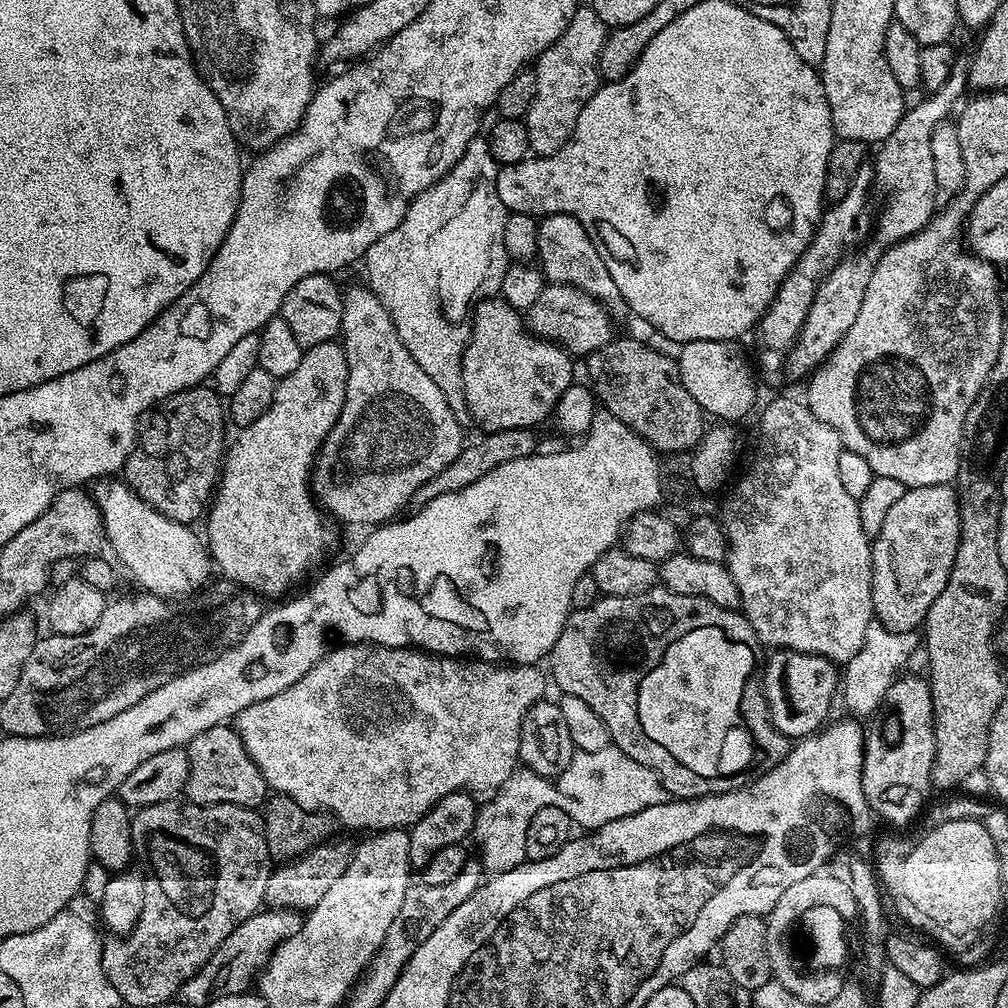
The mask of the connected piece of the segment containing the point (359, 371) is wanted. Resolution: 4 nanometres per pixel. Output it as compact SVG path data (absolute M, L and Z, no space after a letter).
M361 286L344 292L340 331L348 367L346 402L342 406L338 422L330 430L330 434L324 439L324 445L320 447L320 453L316 455L311 483L319 503L341 525L379 526L399 517L407 509L408 499L414 492L430 482L434 474L446 470L446 466L450 466L454 458L458 458L462 447L462 425L454 418L442 390L438 390L426 370L422 370L422 366L418 366L418 362L410 358L410 350L406 350L402 338L398 338L398 330L394 330L394 322L386 306L382 306L371 288Z

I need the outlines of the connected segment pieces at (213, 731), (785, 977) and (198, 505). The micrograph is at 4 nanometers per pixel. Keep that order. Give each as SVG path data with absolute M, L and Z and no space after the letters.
M228 724L210 726L210 730L202 730L198 738L187 744L190 758L190 774L186 796L194 804L233 804L243 808L259 809L267 801L270 789L262 770L250 758L242 738L235 727Z
M817 874L794 882L778 902L774 902L767 917L768 961L772 964L772 974L780 983L785 984L802 1002L823 1006L844 989L845 977L840 977L844 959L848 956L848 943L854 940L854 925L857 923L857 908L853 894L830 874Z
M197 386L167 396L147 413L139 429L136 445L123 466L123 479L128 487L136 491L140 500L146 501L166 518L176 520L179 524L195 525L195 520L205 515L222 472L222 457L226 452L224 424L226 425L226 408L215 387Z

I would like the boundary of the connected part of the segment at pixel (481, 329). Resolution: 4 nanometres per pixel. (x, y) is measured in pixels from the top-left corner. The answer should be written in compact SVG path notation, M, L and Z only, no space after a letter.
M491 298L481 301L475 308L475 316L472 317L472 333L468 339L468 345L462 358L462 386L464 387L464 400L468 404L468 415L473 421L477 420L481 424L484 432L497 432L498 430L510 430L511 428L535 429L535 424L540 424L544 419L551 417L556 410L556 404L562 398L563 392L574 384L572 378L573 357L565 348L559 344L552 344L540 336L533 336L528 331L528 325L525 317L517 312L514 306L510 306L503 298Z

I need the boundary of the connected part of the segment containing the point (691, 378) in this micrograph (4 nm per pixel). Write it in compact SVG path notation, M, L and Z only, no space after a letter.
M696 339L694 342L681 345L680 353L676 357L682 384L690 396L709 417L714 416L720 419L717 420L720 422L742 419L756 402L756 380L740 346L737 341L731 340Z

